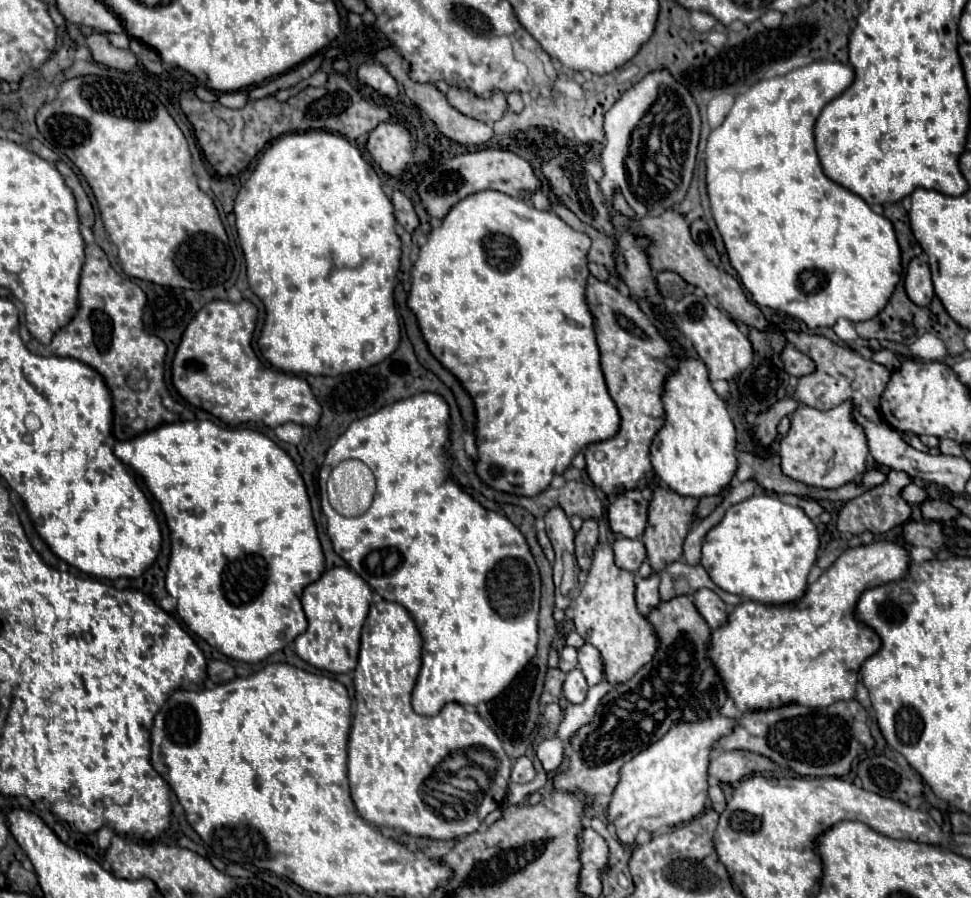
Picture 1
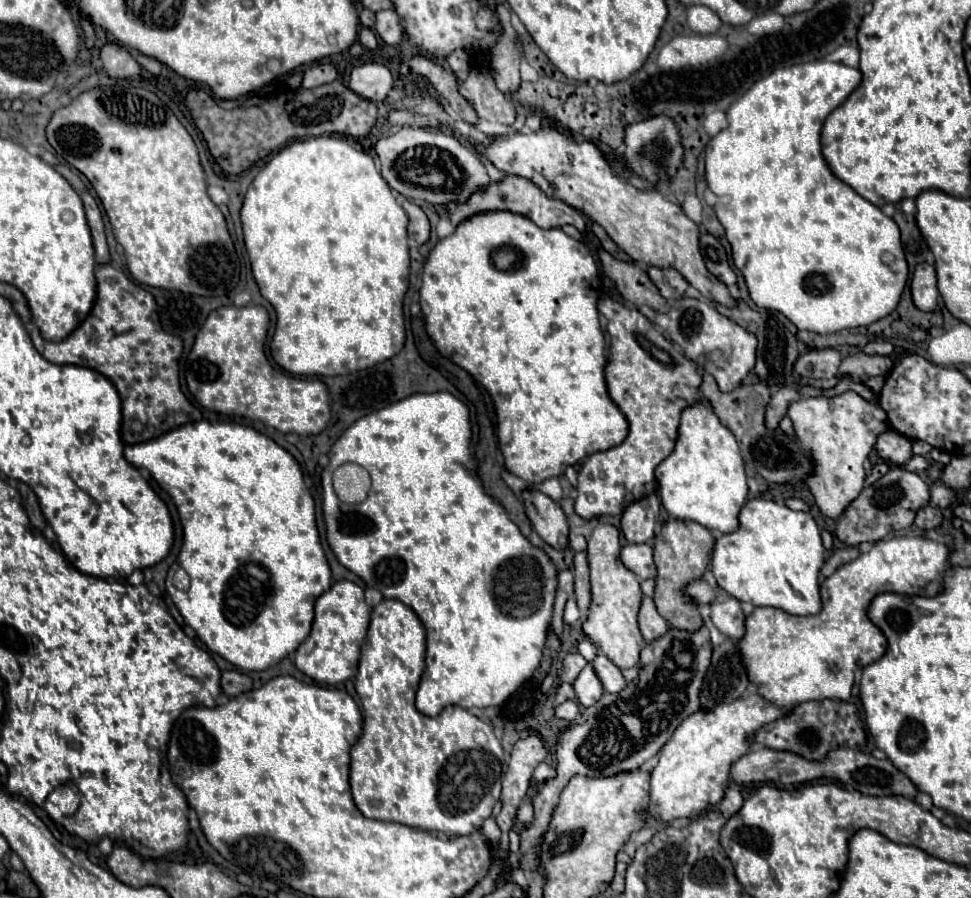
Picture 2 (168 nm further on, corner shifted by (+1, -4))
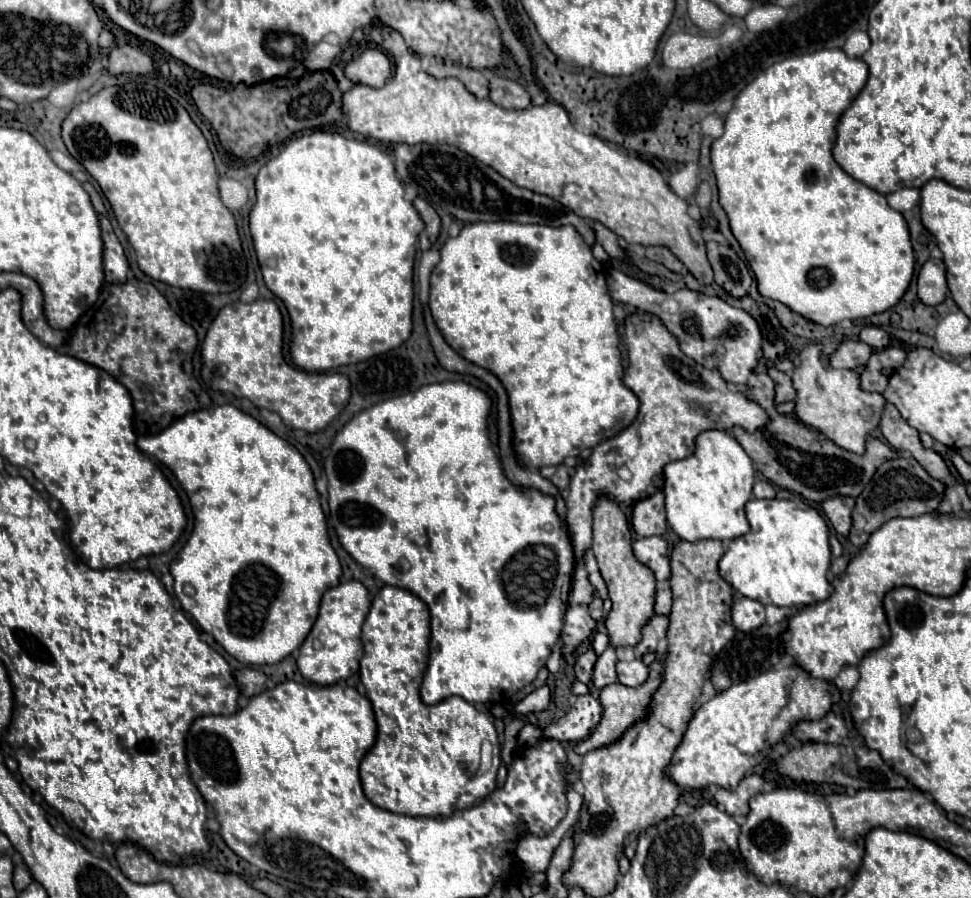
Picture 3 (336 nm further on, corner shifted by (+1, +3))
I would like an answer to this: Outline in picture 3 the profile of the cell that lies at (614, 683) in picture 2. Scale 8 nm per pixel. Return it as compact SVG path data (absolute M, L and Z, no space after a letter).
M619 660L617 676L619 676L619 682L625 686L641 686L649 676L649 666L643 664L641 660L633 660L633 662Z

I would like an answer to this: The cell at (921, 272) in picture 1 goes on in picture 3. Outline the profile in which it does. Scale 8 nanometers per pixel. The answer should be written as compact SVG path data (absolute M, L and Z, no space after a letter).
M927 260L917 276L919 298L927 306L937 306L947 296L947 280L945 280L945 264L943 260Z

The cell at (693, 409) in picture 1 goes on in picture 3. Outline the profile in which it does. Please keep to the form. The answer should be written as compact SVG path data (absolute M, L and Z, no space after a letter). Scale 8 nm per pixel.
M719 430L701 432L697 436L695 454L665 466L665 506L667 522L673 532L687 542L705 538L733 540L749 532L745 504L753 496L755 468L741 444Z

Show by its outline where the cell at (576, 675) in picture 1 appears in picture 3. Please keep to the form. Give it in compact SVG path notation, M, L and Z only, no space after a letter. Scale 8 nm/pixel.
M609 646L597 660L595 664L595 670L593 670L593 684L597 688L605 688L613 682L617 682L617 670L615 670L615 664L617 664L617 648L615 646Z

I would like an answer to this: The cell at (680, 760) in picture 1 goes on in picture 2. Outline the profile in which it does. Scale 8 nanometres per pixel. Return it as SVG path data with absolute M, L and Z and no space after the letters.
M757 693L741 697L733 703L721 703L721 707L715 707L713 711L697 711L681 721L681 725L675 729L675 733L669 737L669 741L661 747L659 759L653 765L649 773L649 815L669 823L673 819L695 819L703 811L709 811L721 801L723 795L723 781L729 779L729 767L733 761L737 761L741 755L749 749L749 737L765 723L771 723L773 719L785 715L785 711L765 703Z

